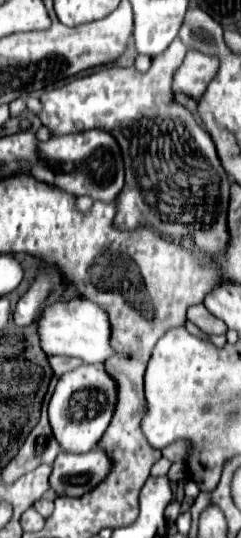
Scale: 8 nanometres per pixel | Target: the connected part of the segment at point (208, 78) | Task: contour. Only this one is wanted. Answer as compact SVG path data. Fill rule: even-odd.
M190 50L174 74L174 92L186 92L192 98L200 98L216 76L218 66L220 60L216 56Z

